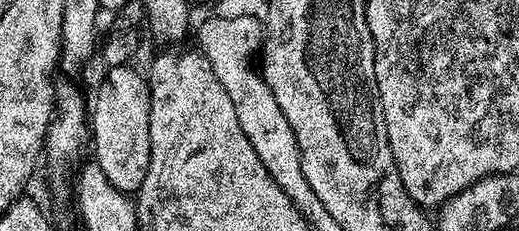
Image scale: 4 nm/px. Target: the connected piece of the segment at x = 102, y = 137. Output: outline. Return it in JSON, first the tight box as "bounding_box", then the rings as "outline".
{"bounding_box":[92,64,150,196],"outline":[[[130,64],[109,67],[98,86],[94,108],[92,104],[93,161],[108,176],[108,184],[127,196],[137,195],[144,184],[150,159],[150,83],[132,67]]]}

